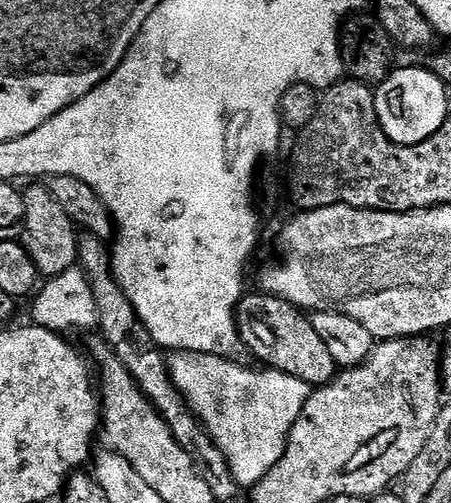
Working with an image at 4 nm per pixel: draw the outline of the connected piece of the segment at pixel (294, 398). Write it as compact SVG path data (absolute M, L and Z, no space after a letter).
M174 350L168 355L167 361L173 383L185 397L189 409L201 419L202 426L212 436L213 443L217 445L219 452L223 452L238 487L257 486L259 480L263 480L263 476L267 476L267 472L271 472L275 464L279 464L289 443L291 428L303 412L303 404L307 404L311 387L295 376L287 376L272 368L248 370L250 368L248 365L203 352Z

